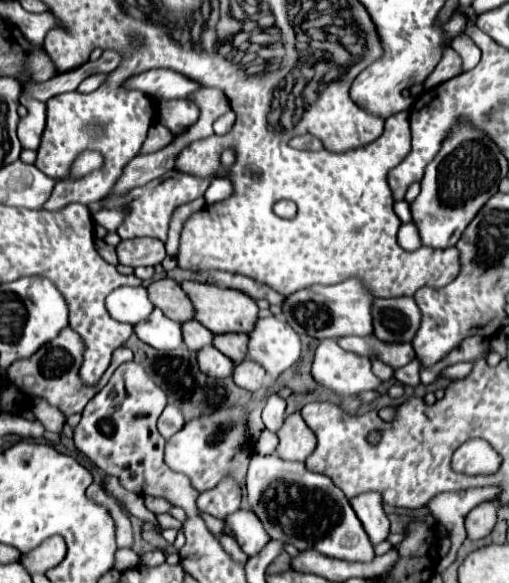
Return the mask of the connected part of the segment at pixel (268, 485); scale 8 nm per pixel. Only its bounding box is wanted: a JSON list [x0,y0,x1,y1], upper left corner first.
[246,453,376,563]

